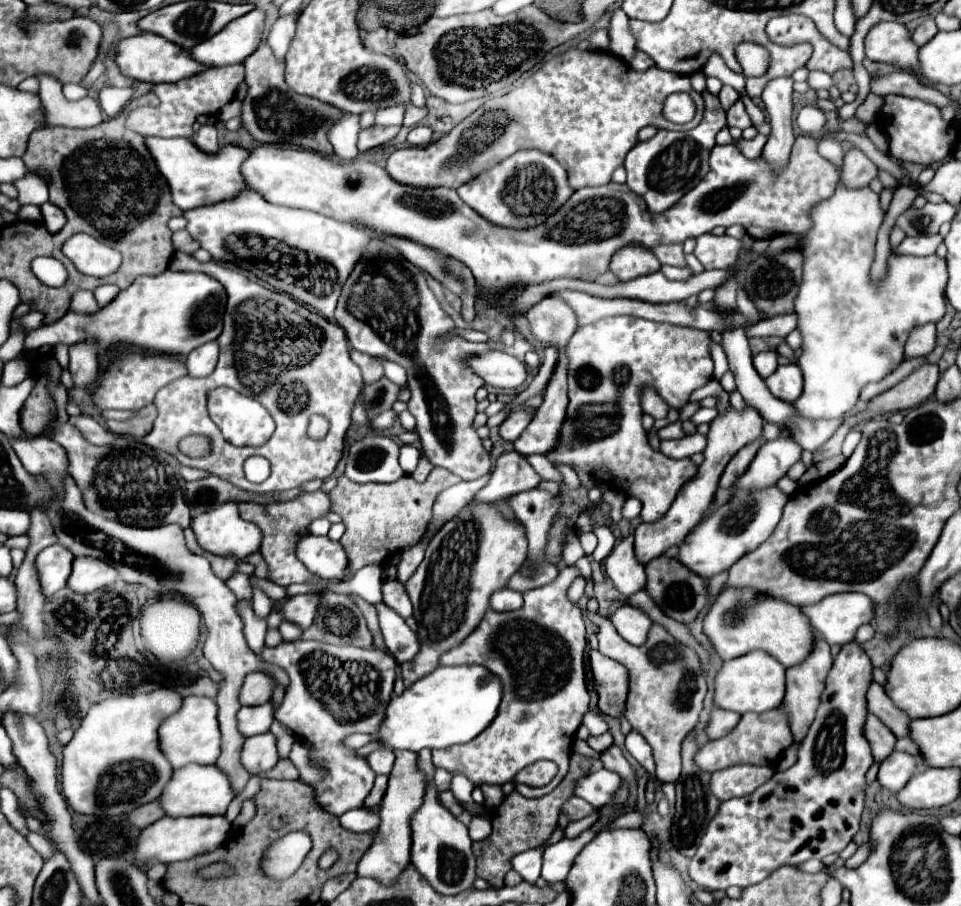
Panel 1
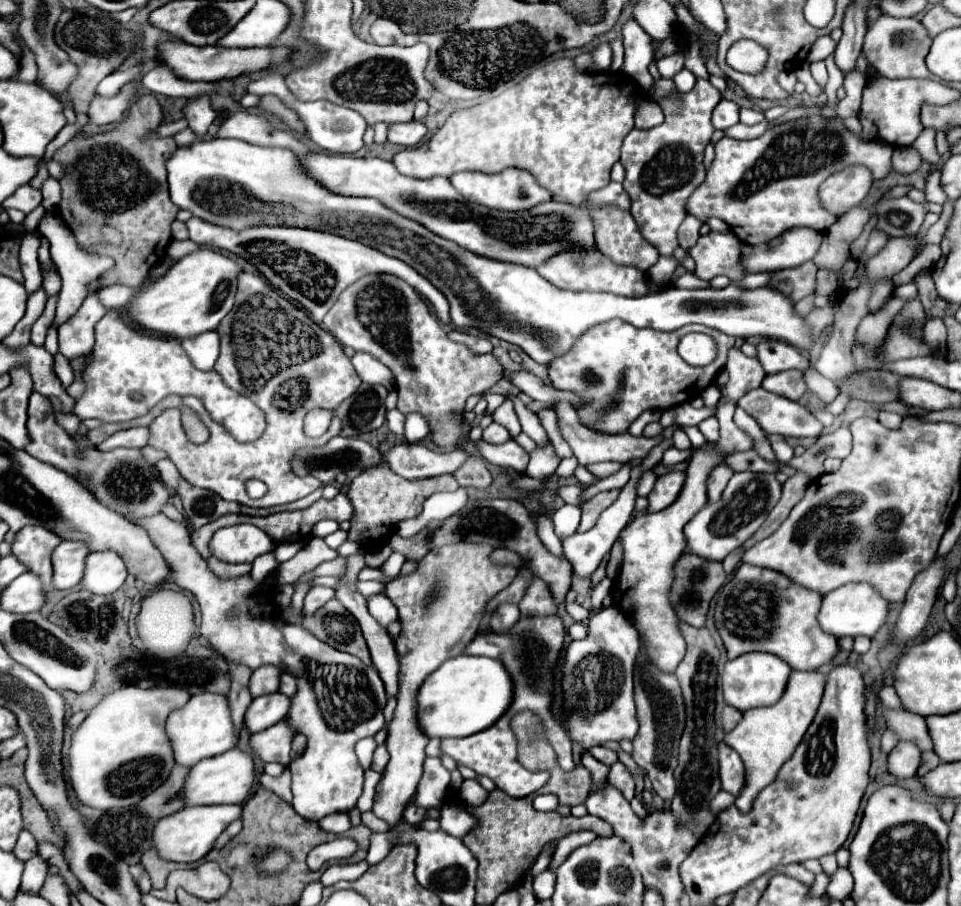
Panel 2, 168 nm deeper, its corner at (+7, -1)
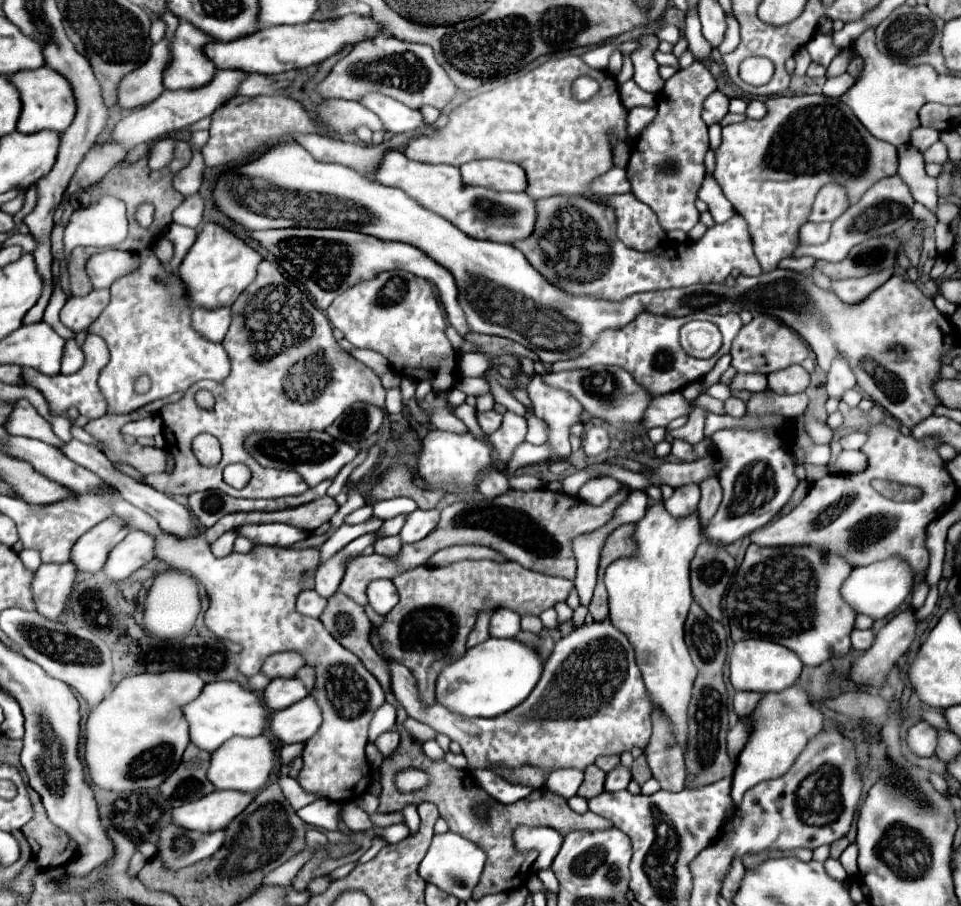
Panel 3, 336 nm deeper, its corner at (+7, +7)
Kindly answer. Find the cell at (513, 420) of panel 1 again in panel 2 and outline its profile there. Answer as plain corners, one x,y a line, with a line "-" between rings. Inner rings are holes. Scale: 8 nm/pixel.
491,423
491,425
483,431
483,441
487,441
487,443
505,443
505,441
509,441
509,439
511,439
509,431
507,431
505,427
497,425
497,423

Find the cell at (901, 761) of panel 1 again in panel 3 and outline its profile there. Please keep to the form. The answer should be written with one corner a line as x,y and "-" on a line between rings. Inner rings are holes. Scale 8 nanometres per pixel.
925,721
917,723
907,733
907,743
909,743
911,751
921,757
935,755
935,739
937,739
937,729

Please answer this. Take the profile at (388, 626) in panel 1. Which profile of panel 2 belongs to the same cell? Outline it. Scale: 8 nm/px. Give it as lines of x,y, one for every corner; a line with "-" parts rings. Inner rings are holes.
371,595
367,599
367,607
381,627
389,627
393,621
397,621
397,607
385,595

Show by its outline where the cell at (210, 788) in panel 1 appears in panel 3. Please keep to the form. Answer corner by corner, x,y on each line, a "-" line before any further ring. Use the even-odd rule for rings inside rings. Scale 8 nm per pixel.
265,735
251,737
251,739
235,737
223,743
217,751
213,751
209,779
217,789
237,789
237,791
255,793
265,787
273,767
275,767
275,747
269,737

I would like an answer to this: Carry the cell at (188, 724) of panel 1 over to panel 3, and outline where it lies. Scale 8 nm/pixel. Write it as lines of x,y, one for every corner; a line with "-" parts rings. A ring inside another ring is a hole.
215,681
207,683
201,695
183,707
183,713
189,721
191,729
191,741
205,751
215,751
215,747
221,747
231,737
257,737
263,733
267,725
269,711
263,703
263,699
251,691
249,687
237,683
237,681

